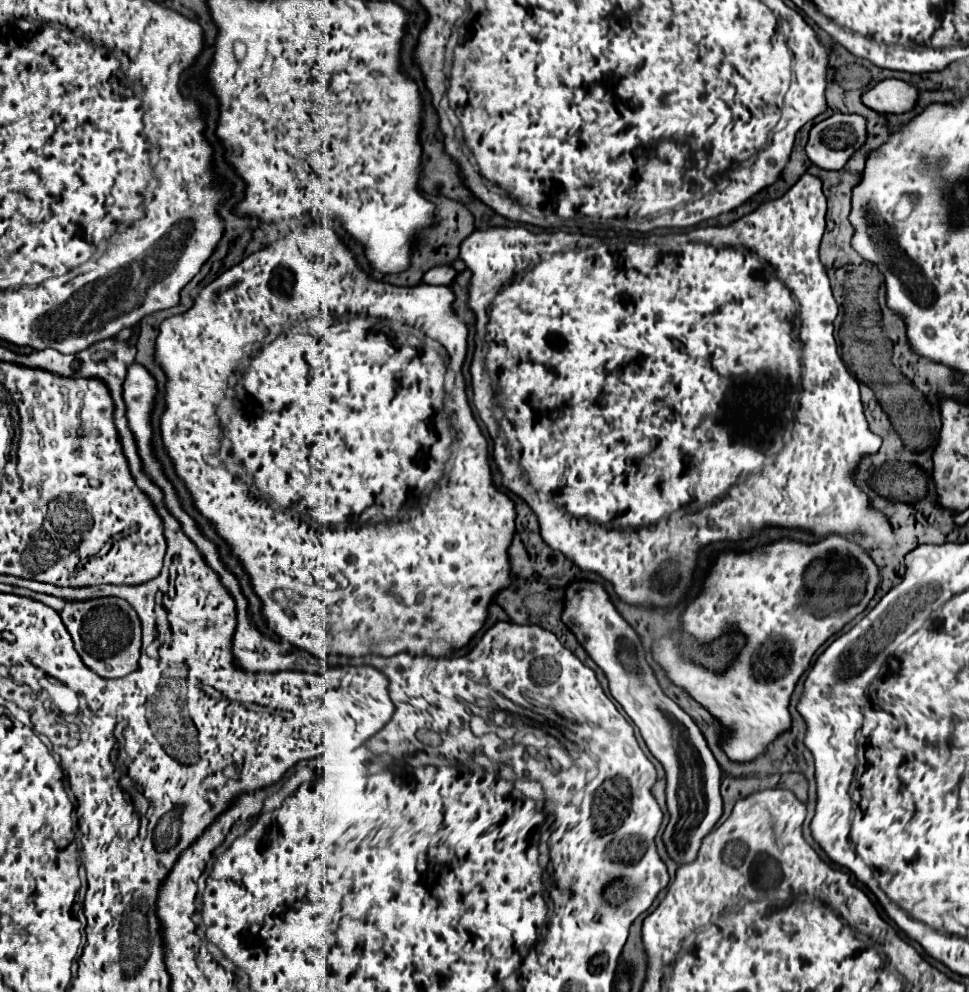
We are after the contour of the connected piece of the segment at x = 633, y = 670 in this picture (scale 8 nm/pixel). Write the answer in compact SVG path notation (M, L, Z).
M574 580L566 586L562 622L578 638L588 656L604 670L614 700L638 726L652 756L664 766L666 808L670 818L664 828L662 842L668 856L678 866L694 862L702 838L722 816L720 766L708 750L702 732L694 720L662 692L650 664L646 662L638 634L616 612L600 582Z

